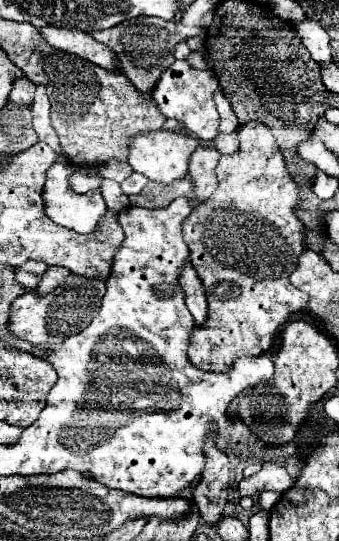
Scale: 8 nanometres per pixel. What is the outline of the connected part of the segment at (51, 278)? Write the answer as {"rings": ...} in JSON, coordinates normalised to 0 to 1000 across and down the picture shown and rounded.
{"rings":[[[145,492],[139,503],[127,506],[127,518],[109,532],[109,543],[145,543],[156,532],[174,529],[174,521],[186,521],[186,514],[198,514],[209,503],[192,495],[168,495],[168,492]]]}

